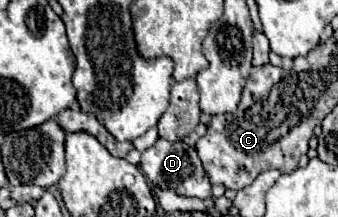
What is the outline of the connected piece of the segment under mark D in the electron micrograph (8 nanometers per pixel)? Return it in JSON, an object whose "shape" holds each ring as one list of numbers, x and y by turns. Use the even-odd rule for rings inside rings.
{"shape":[[157,139,157,143,153,147,143,151,139,167,145,173,145,177,161,189,171,189,183,197,199,197,199,199,211,197,211,183,203,171,203,165,201,165,201,159,197,157,197,151,195,151,195,147,191,147,183,141,171,143,165,139]]}

